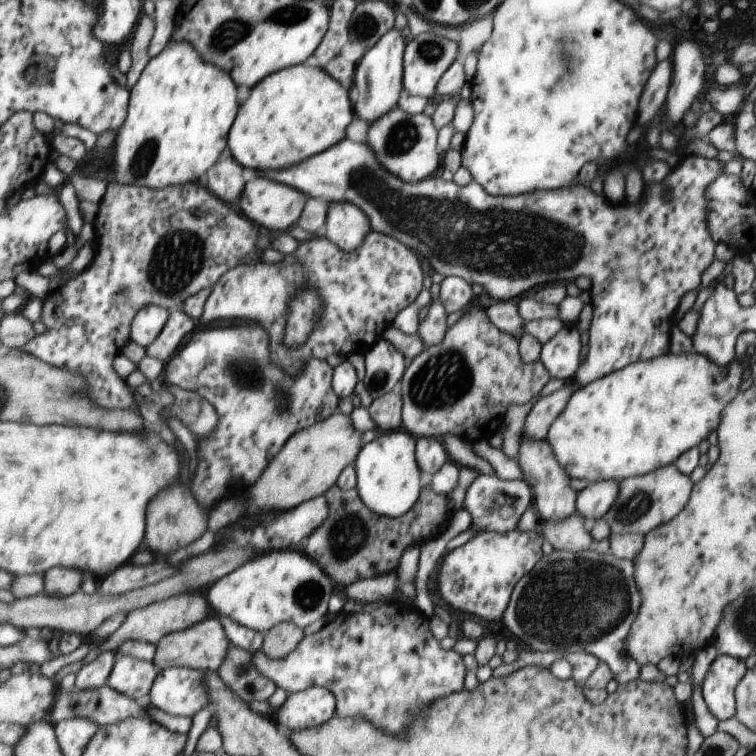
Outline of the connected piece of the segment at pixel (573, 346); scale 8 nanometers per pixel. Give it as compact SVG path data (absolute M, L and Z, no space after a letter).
M563 325L549 342L540 345L539 361L553 378L567 383L580 366L580 350L575 326Z

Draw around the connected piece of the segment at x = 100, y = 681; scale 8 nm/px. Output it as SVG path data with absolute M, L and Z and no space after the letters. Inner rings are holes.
M112 651L101 653L94 661L81 667L76 674L76 687L79 691L99 689L108 685L109 676L119 654Z

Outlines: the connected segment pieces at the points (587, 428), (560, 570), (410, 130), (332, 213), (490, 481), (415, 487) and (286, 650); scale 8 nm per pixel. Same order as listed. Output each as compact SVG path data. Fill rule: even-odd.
M693 350L691 354L663 354L647 362L629 364L625 370L617 370L577 388L569 396L565 410L551 422L545 439L569 478L594 483L643 476L673 463L680 454L692 449L691 446L697 447L707 432L722 421L729 402L745 386L744 371L737 358L733 358L729 366L721 367Z
M594 548L569 552L553 550L537 561L531 572L524 574L512 590L511 600L502 620L506 628L527 648L540 652L586 652L605 662L617 685L635 681L640 665L625 652L624 645L632 622L640 612L641 596L634 578L634 563L618 559L609 551L597 553Z
M397 109L368 123L367 134L362 140L373 150L373 154L389 174L396 175L403 182L414 183L417 180L423 181L439 164L439 156L435 152L435 127L432 119L422 112L407 114Z
M329 202L322 234L341 250L351 251L361 246L370 231L367 217L351 202Z
M479 474L466 488L461 507L469 513L471 522L467 530L447 542L444 552L451 552L481 531L505 533L515 530L517 522L519 522L519 518L527 506L532 506L532 496L530 488L524 480L502 480L495 476Z
M401 430L380 432L361 449L360 457L354 461L355 486L361 502L369 510L389 518L400 517L416 504L423 488L419 463L416 461L416 438Z
M285 622L265 634L262 651L271 659L282 660L292 654L305 638L303 628L293 622Z

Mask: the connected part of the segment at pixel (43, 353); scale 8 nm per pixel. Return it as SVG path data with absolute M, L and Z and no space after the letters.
M111 182L107 184L99 203L100 209L93 222L98 235L95 264L47 296L42 308L42 322L46 331L20 350L53 366L85 376L89 382L85 394L89 394L93 402L103 408L125 410L135 404L137 394L127 384L127 380L118 374L114 364L131 341L133 318L141 309L151 305L163 306L170 312L181 307L188 298L203 289L213 288L229 270L239 265L262 262L263 251L257 250L258 225L247 220L247 216L243 218L237 214L230 204L225 204L209 188L203 188L198 183L153 189L149 186Z

